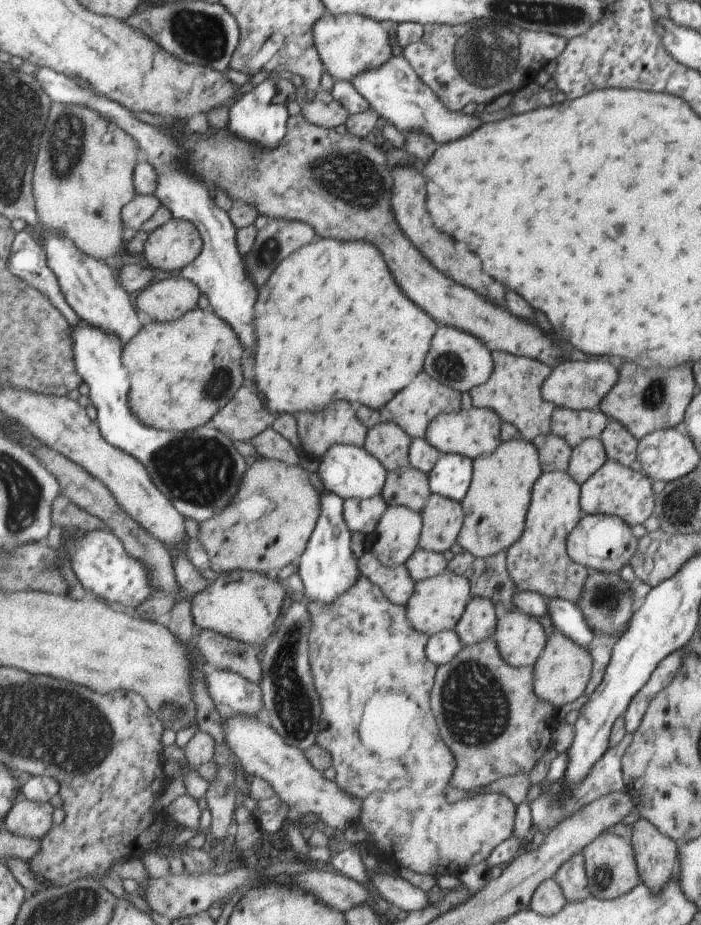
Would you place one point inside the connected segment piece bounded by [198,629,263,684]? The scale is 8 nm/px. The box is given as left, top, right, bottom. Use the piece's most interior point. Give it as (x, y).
(219, 651)

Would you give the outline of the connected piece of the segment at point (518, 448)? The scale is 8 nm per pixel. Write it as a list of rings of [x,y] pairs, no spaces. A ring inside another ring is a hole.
[[[511,438],[501,441],[491,454],[479,456],[472,462],[472,482],[461,500],[461,508],[465,508],[465,528],[461,528],[457,544],[472,556],[491,557],[505,552],[521,537],[531,488],[543,472],[540,454],[531,442]]]

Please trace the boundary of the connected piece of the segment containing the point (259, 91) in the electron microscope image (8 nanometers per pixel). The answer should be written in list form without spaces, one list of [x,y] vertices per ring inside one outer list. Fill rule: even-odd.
[[[272,76],[264,80],[229,108],[227,127],[233,132],[233,136],[255,142],[261,148],[277,148],[283,142],[283,138],[287,136],[290,117],[287,104],[275,102],[275,96],[277,96],[275,83],[277,83],[278,78],[279,76]]]

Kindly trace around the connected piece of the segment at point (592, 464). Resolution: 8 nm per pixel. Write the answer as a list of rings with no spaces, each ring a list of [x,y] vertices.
[[[589,438],[572,449],[567,473],[578,484],[585,483],[605,463],[605,454],[599,438]]]

